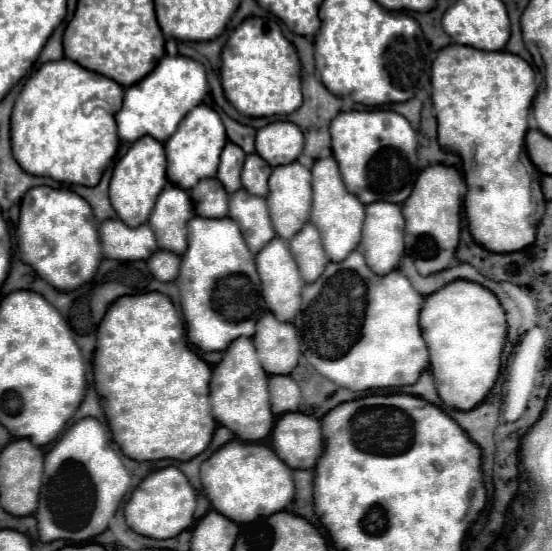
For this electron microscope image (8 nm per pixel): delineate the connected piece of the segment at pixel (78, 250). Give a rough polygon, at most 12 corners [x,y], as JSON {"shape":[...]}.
{"shape":[[66,188],[26,192],[22,260],[60,292],[92,280],[98,224]]}

